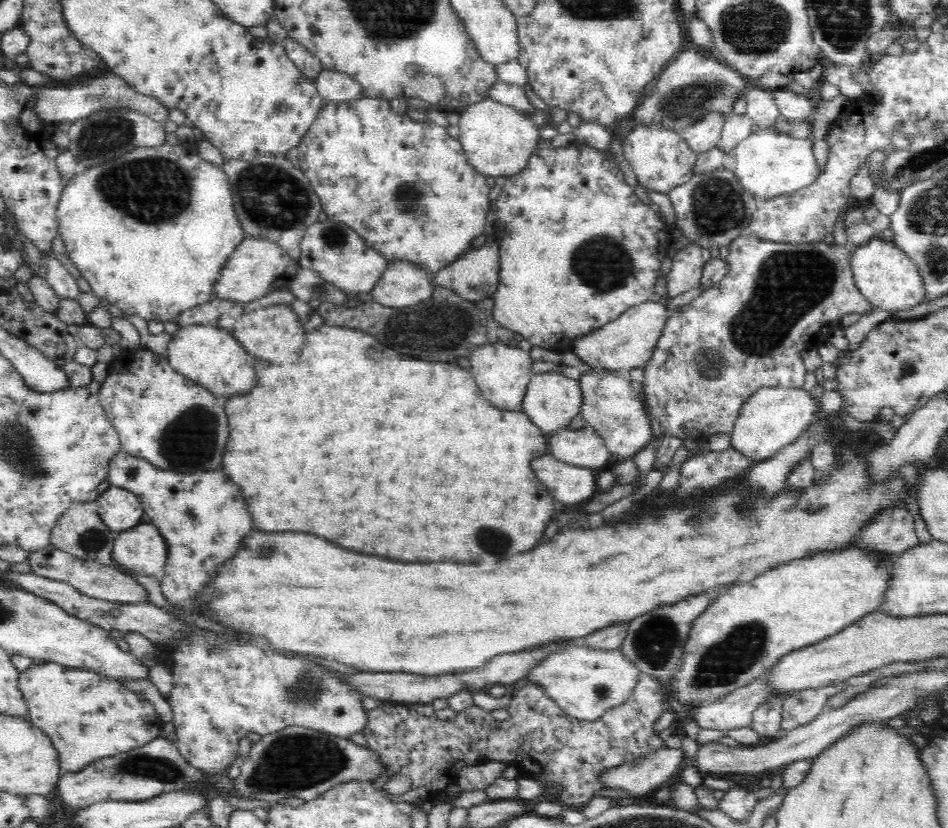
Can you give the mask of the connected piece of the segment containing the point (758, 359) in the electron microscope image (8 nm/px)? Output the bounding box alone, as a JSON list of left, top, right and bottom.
[641,232,876,441]

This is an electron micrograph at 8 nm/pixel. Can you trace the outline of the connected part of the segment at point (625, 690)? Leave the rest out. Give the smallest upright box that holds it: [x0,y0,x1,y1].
[524,644,640,722]

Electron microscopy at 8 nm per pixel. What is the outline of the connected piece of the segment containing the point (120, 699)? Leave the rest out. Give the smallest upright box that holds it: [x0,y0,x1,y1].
[18,662,164,775]

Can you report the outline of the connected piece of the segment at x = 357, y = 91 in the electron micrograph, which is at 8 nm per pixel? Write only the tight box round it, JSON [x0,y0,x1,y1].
[314,70,367,104]

